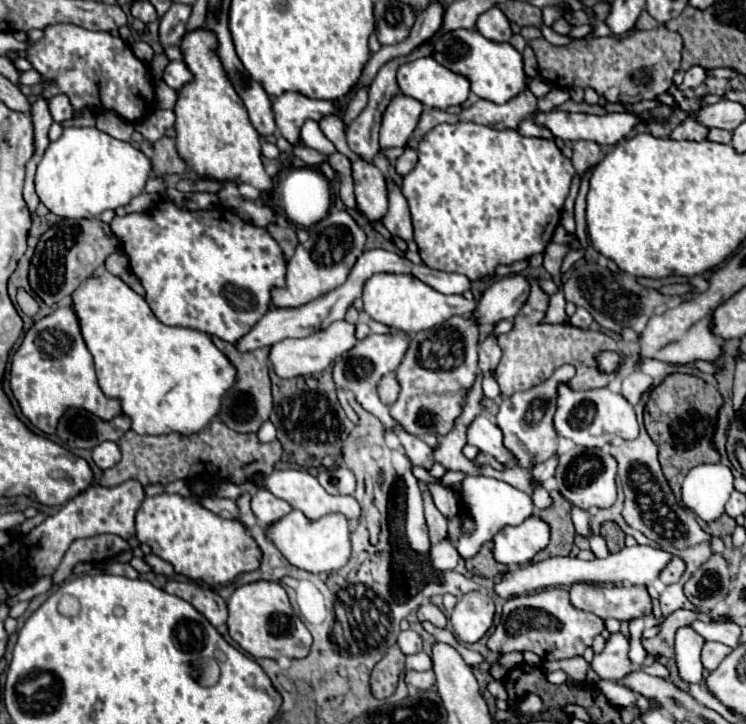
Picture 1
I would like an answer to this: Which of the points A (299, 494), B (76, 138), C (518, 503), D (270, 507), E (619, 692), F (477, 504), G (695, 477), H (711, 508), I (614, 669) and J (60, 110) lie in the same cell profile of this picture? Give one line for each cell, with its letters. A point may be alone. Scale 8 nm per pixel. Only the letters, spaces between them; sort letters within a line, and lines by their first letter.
A
B
C F
D
E
G H
I
J

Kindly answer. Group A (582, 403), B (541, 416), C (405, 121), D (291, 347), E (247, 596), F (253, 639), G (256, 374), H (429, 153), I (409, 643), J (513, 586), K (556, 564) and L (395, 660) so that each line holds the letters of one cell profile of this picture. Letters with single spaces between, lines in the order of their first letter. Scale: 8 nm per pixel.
A
B
C
D
E F
G
H
I
J K
L

